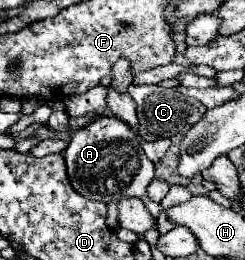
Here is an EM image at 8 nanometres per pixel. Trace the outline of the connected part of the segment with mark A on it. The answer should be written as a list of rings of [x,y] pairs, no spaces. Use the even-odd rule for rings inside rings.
[[[105,116],[105,118],[97,118],[89,126],[77,130],[71,136],[69,146],[65,148],[63,158],[67,162],[69,180],[81,196],[85,196],[89,200],[99,200],[105,204],[135,196],[145,202],[153,220],[159,218],[161,204],[149,200],[149,196],[147,196],[147,186],[155,176],[155,166],[145,156],[137,134],[123,120]]]

